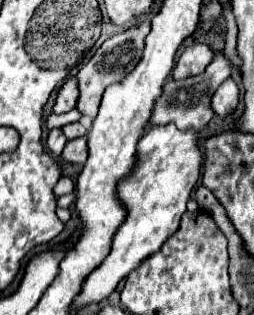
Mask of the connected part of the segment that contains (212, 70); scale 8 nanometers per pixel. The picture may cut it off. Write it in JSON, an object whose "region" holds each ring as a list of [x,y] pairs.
{"region":[[[216,52],[214,54],[214,60],[208,64],[208,68],[204,70],[204,74],[186,78],[186,80],[182,80],[178,84],[172,78],[168,78],[166,80],[166,86],[164,86],[164,92],[158,98],[156,108],[152,112],[150,124],[168,124],[168,122],[174,122],[180,130],[188,130],[188,128],[202,130],[212,120],[212,116],[214,116],[214,110],[210,108],[212,94],[230,76],[232,76],[232,66],[230,66],[228,58],[224,56],[224,52]]]}

